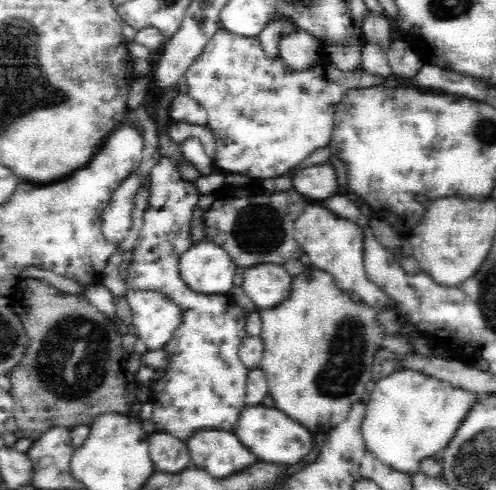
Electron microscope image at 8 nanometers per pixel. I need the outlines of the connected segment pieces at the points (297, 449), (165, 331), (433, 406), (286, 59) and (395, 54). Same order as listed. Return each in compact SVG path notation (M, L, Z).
M262 403L258 406L245 405L232 432L241 440L244 447L249 448L261 462L266 463L290 467L304 460L314 448L314 435L304 425L292 420L276 407L266 407Z
M128 291L125 298L131 308L132 322L148 351L165 347L180 326L182 309L159 292Z
M402 369L382 377L376 382L370 400L365 404L365 417L362 421L361 433L367 449L385 464L386 467L408 474L420 472L419 464L436 454L440 448L446 448L450 436L454 436L469 408L478 400L480 394L468 392L462 388L454 388L451 384L438 380L435 376L428 376L421 372Z
M295 30L287 36L282 36L278 49L281 62L294 71L309 70L326 54L322 44L306 31Z
M394 37L385 49L392 75L400 79L414 78L424 65L416 49L410 47L402 39Z

